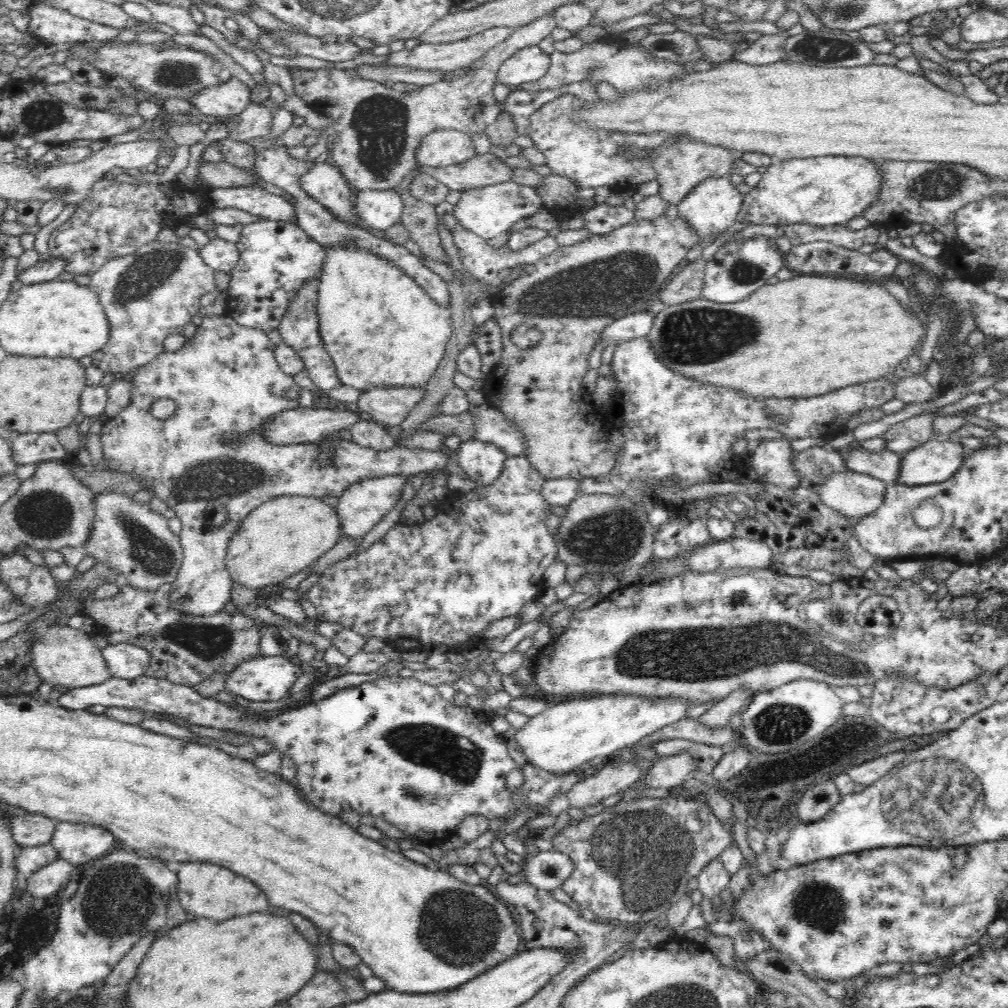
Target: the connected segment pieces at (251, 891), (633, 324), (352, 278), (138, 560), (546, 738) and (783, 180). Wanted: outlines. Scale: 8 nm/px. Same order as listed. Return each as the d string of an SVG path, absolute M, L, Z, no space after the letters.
M200 861L181 863L177 875L179 881L176 896L182 908L196 917L221 921L270 910L268 898L264 896L260 888L256 888L250 880L246 880L245 876L237 875L219 864L201 863Z
M646 310L615 320L602 331L600 346L604 348L610 344L619 345L627 340L647 336L651 331L654 317L654 313Z
M342 245L325 247L326 260L322 266L321 277L317 292L317 315L319 318L319 333L326 352L334 363L338 378L344 386L353 386L360 392L370 390L374 387L424 387L432 378L432 375L439 367L440 361L444 358L444 353L452 334L451 310L448 306L438 304L416 281L394 265L390 260L364 251L356 245Z
M104 492L95 494L96 519L93 521L90 539L79 549L95 558L96 563L104 563L122 574L124 584L156 592L162 586L170 586L175 580L183 563L183 548L179 536L173 534L168 527L168 518L160 512L152 512L148 504L135 502L126 494Z
M632 694L599 695L590 699L565 700L548 707L544 712L529 717L528 722L516 733L516 743L522 749L528 763L542 770L556 774L557 772L576 771L576 768L588 760L602 757L612 759L638 744L645 736L683 719L687 708L692 705L681 698L646 698Z
M816 156L774 161L761 181L743 196L738 222L790 226L814 224L818 227L844 224L871 207L881 189L879 163L863 156Z

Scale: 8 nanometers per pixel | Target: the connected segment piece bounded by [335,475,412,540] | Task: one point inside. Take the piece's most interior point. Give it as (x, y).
(362, 506)

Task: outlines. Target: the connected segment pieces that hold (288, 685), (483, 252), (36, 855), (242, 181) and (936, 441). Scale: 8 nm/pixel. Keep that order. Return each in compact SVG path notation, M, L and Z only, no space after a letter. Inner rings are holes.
M256 656L244 660L228 674L225 688L254 702L280 700L289 696L300 673L301 665L292 663L287 657Z
M448 201L441 202L436 205L436 214L438 217L437 228L439 230L440 223L446 223L446 227L453 233L453 238L457 243L459 250L459 258L464 265L464 271L468 271L468 276L474 277L476 281L484 281L490 285L495 284L498 279L500 271L505 269L519 269L520 266L526 264L536 264L540 260L544 260L545 256L551 255L558 248L558 243L553 236L545 236L542 240L537 240L532 244L529 244L526 248L519 251L512 251L508 245L503 247L500 245L493 245L487 240L484 240L481 236L464 229L458 222L458 219L454 216L454 205L448 203Z
M51 842L40 846L23 847L16 855L16 889L19 889L21 894L27 889L27 879L33 872L60 857Z
M226 161L212 164L211 162L201 162L198 165L199 178L210 183L210 186L216 188L238 188L238 186L252 186L259 184L266 192L276 196L287 197L287 192L262 180L257 174L252 175L246 169L228 164Z
M932 438L904 453L897 483L920 486L949 480L972 452L972 448L952 438Z

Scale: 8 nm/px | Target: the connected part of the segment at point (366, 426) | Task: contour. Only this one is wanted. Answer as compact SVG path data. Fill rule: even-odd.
M364 417L349 428L351 440L363 447L377 451L387 451L395 447L395 439L386 431L385 426Z

